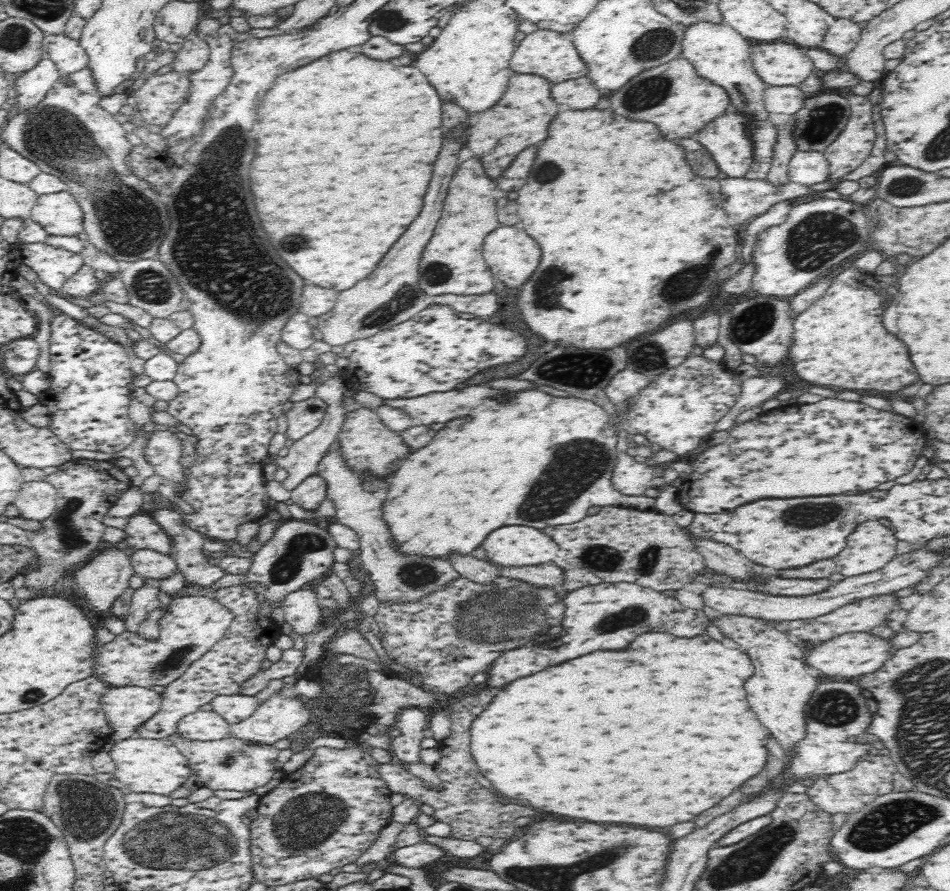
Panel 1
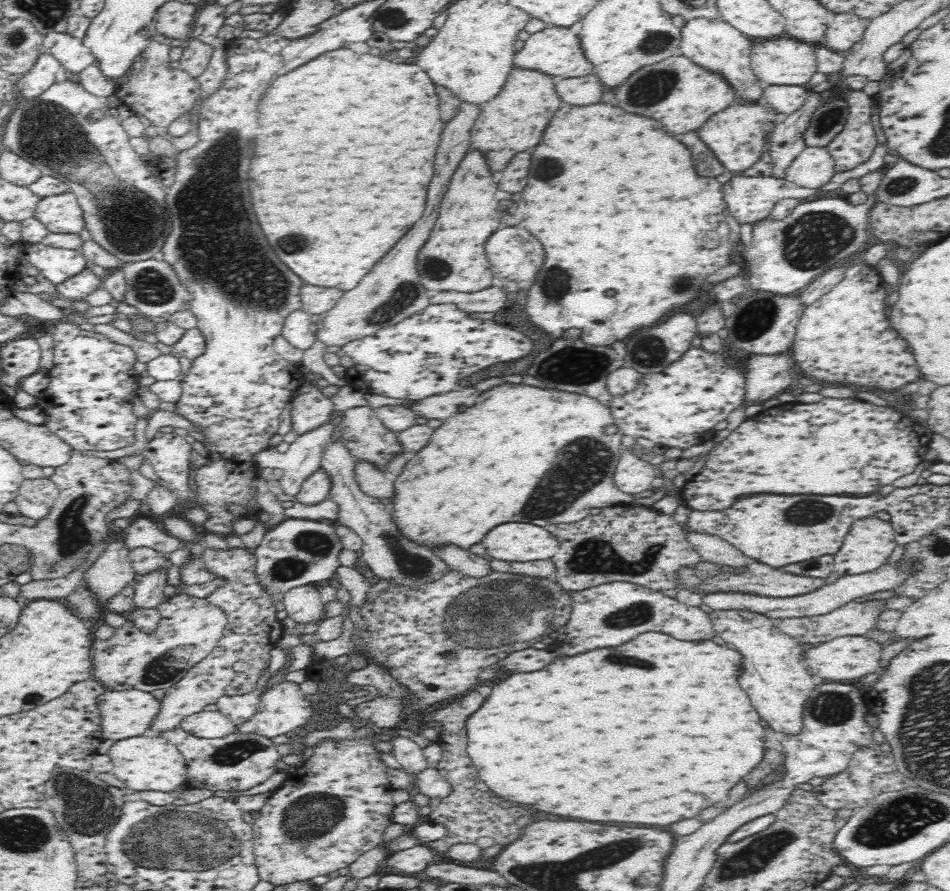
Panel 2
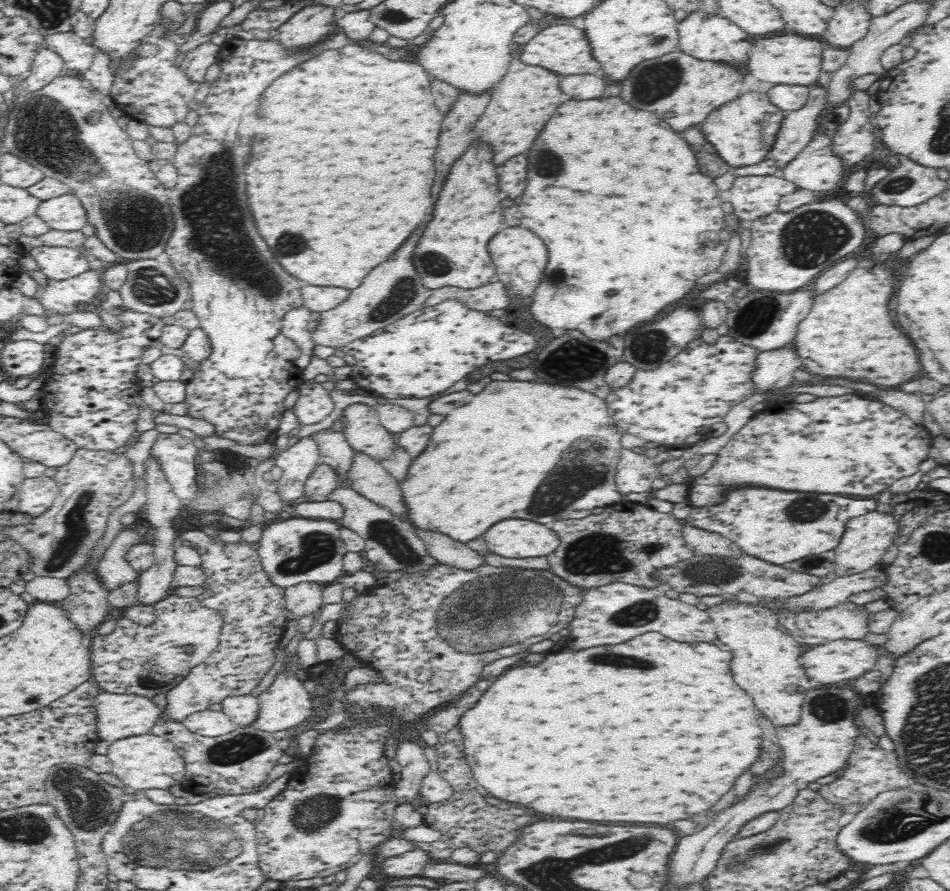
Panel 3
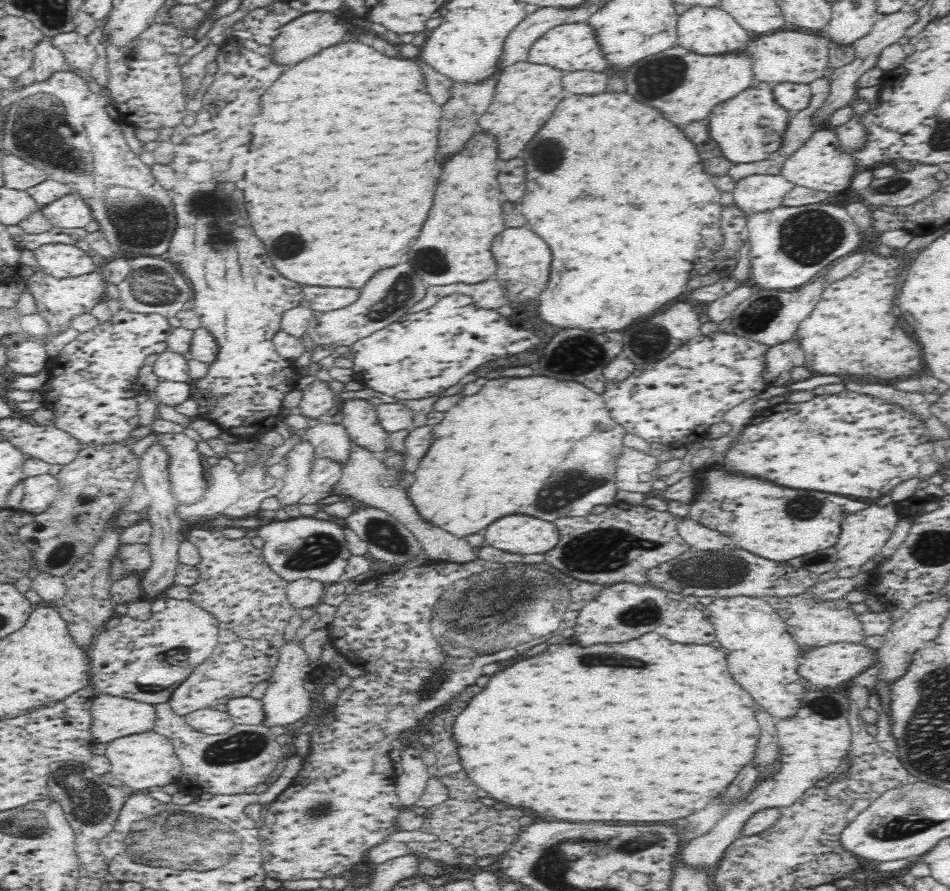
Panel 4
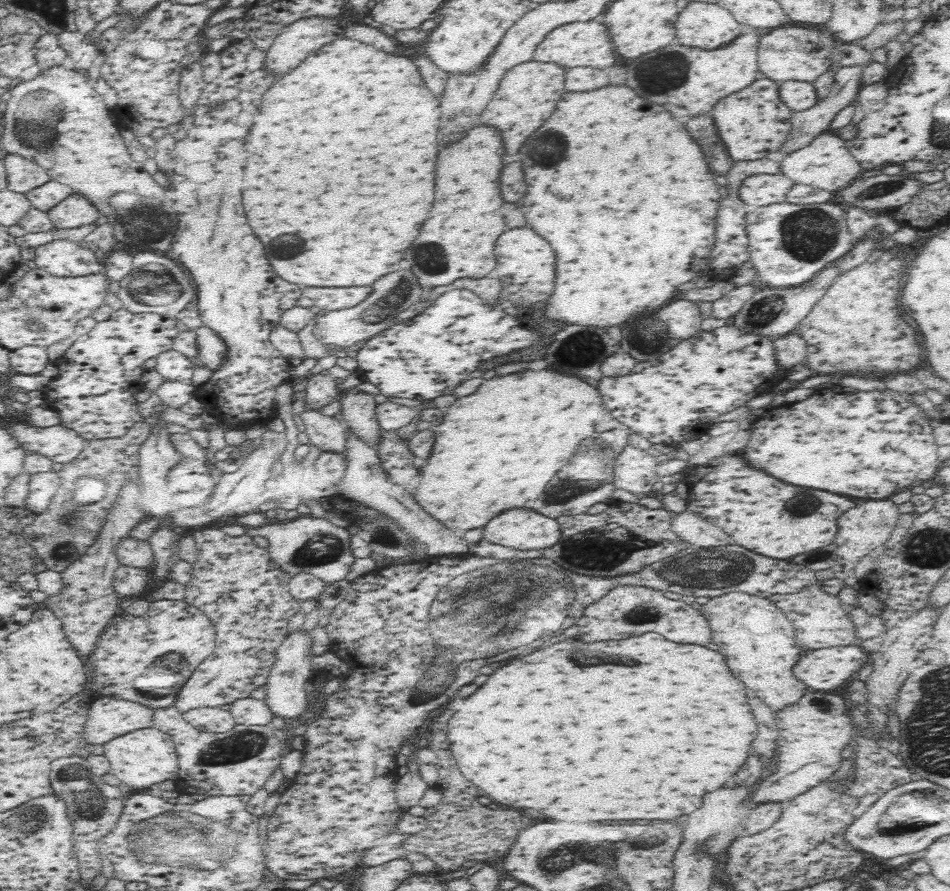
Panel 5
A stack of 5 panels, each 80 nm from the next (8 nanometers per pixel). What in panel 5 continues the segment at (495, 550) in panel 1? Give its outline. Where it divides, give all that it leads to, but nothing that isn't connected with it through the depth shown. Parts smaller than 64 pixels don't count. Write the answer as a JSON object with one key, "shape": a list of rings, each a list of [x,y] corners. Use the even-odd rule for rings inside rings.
{"shape":[[[512,508],[509,510],[504,510],[502,514],[498,514],[496,518],[492,518],[486,526],[484,526],[484,536],[477,536],[484,538],[488,542],[493,542],[494,544],[501,544],[502,546],[510,546],[518,550],[541,550],[542,548],[548,548],[552,544],[556,544],[562,536],[562,531],[560,530],[560,525],[557,519],[550,518],[544,514],[540,514],[538,511],[529,510],[526,508]]]}

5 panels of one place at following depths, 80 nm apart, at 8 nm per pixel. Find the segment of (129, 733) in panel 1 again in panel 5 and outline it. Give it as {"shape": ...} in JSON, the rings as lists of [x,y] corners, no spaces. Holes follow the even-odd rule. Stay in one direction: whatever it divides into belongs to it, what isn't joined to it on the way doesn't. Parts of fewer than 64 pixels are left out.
{"shape":[[[96,694],[84,720],[81,738],[99,751],[113,738],[152,727],[153,714],[154,711],[142,703]]]}

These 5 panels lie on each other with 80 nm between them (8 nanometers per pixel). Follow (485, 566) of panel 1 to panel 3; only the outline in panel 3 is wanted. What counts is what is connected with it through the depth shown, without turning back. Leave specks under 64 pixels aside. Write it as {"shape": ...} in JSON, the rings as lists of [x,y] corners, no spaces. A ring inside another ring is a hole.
{"shape":[[[416,530],[416,534],[424,540],[426,550],[438,563],[466,570],[474,570],[485,563],[483,554],[468,547],[466,542],[430,530]]]}

